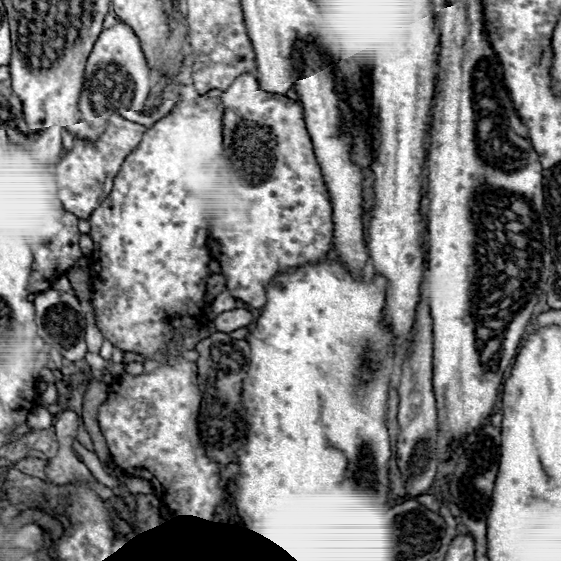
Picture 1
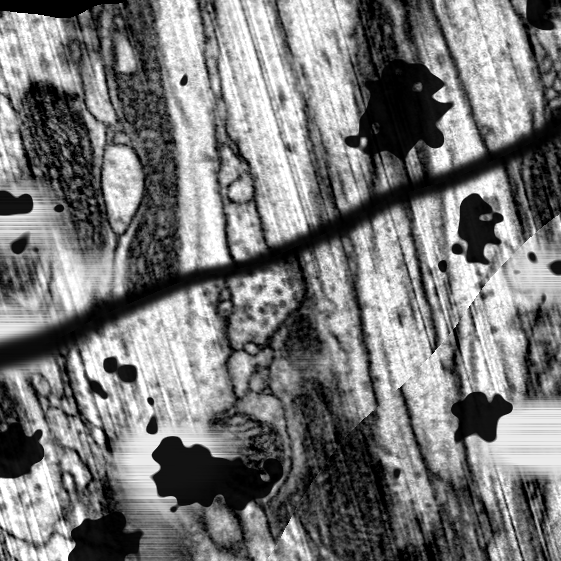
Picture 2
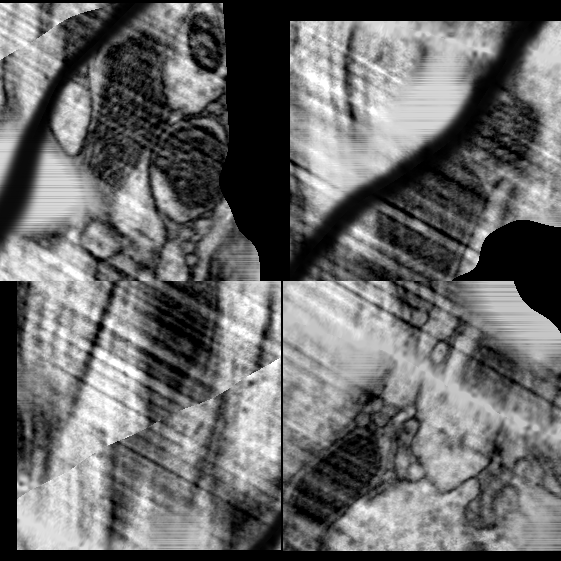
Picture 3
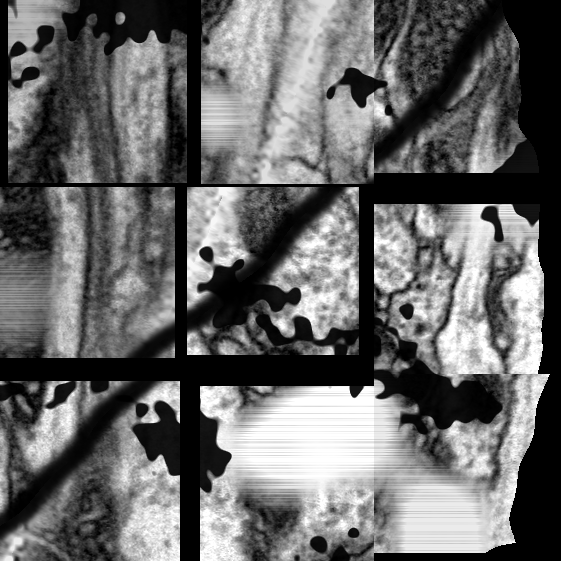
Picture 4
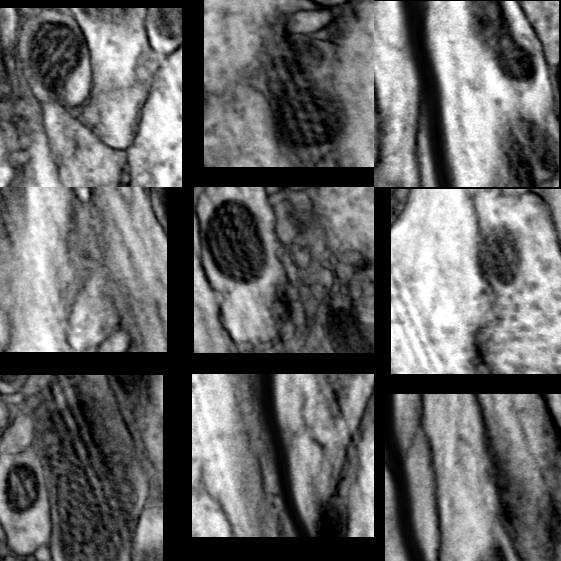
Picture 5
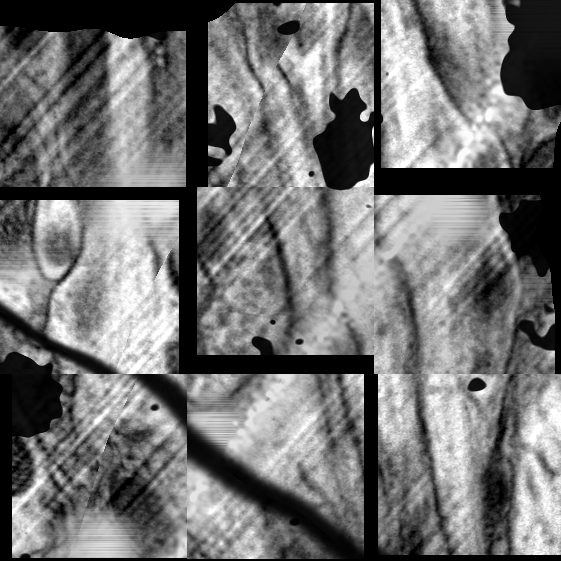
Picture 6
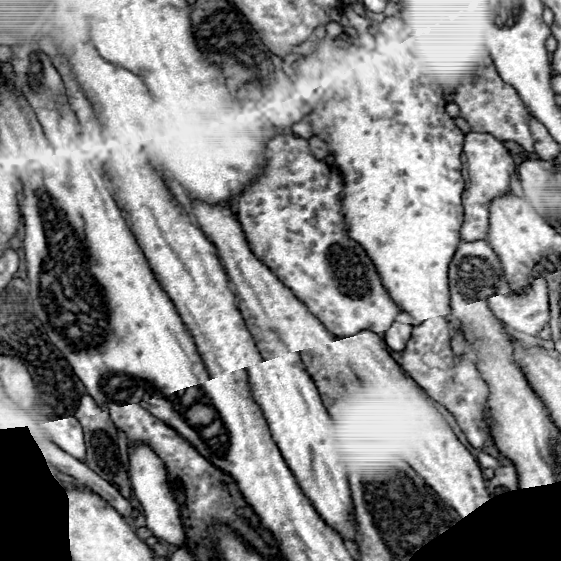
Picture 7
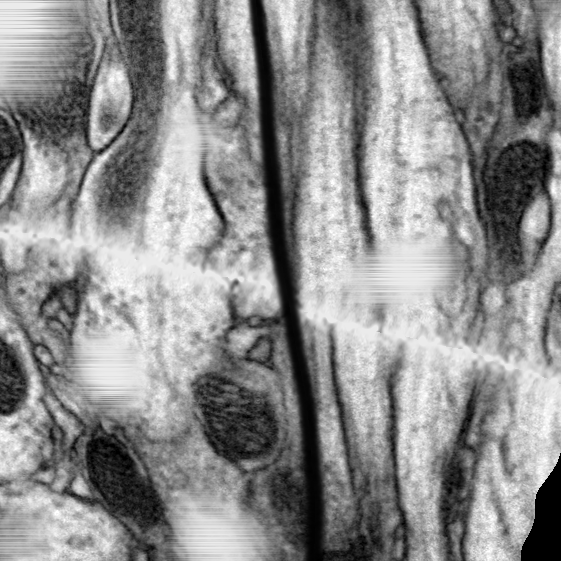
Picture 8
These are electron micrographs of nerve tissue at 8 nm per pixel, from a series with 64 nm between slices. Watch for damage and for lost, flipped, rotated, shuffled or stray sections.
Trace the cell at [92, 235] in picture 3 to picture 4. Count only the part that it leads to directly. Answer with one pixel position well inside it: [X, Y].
[383, 248]

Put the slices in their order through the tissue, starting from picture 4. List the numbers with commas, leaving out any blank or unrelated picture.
4, 1, 7, 5, 6, 8, 2, 3

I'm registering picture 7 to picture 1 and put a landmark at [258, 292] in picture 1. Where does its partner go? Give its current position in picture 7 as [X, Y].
[280, 151]

